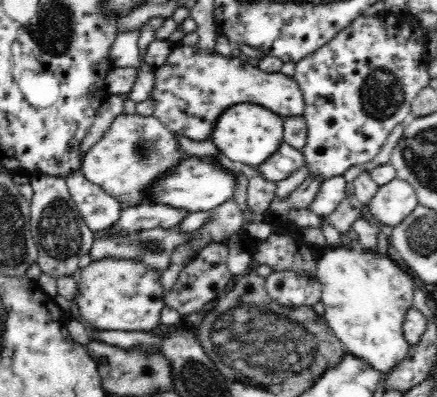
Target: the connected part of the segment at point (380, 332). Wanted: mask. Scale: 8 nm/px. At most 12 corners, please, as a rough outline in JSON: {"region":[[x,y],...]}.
{"region":[[322,245],[315,278],[350,354],[390,371],[419,281],[391,252]]}

